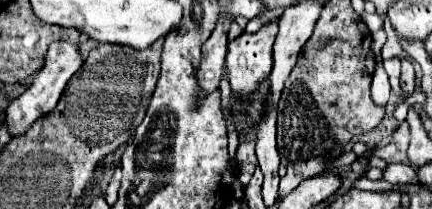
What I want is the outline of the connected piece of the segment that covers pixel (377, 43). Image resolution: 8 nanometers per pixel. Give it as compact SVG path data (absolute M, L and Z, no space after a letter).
M384 29L372 34L372 44L370 49L374 54L377 63L382 63L381 50L386 40L387 35Z

